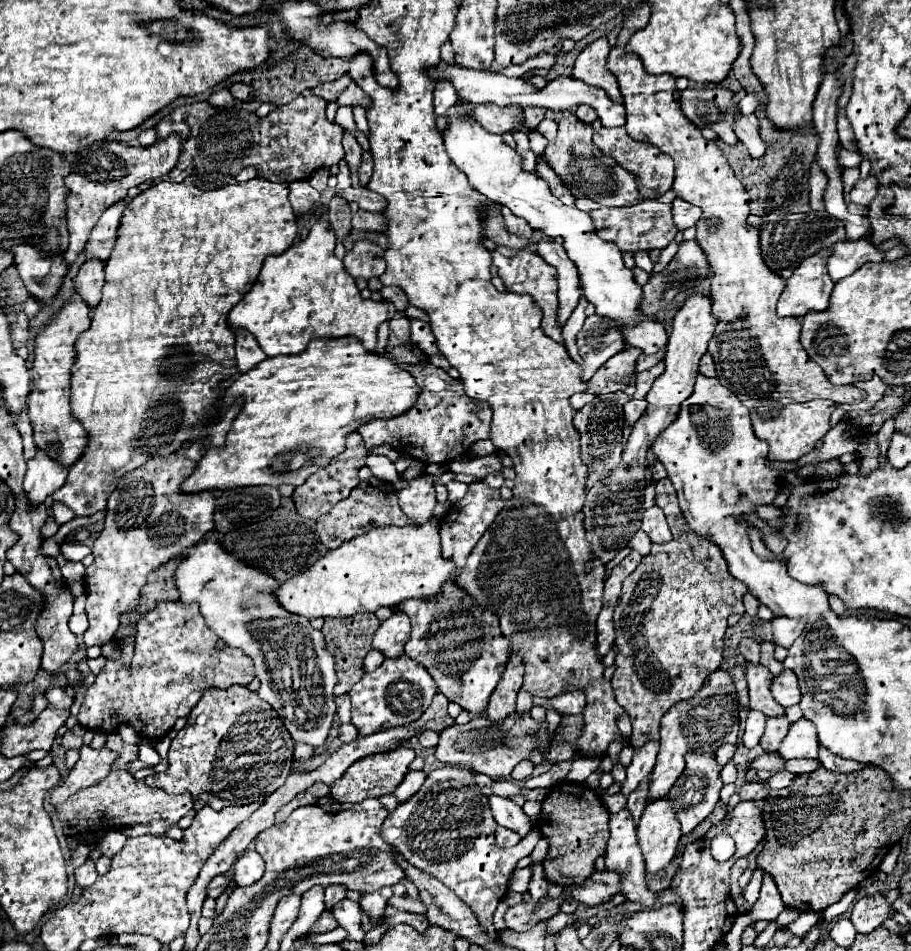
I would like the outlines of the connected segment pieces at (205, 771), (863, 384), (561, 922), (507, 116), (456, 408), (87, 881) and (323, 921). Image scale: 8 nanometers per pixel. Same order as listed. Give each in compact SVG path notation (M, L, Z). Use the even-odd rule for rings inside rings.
M242 685L228 689L208 687L198 705L186 717L184 729L168 749L168 769L148 775L144 781L166 793L192 793L194 809L210 803L212 809L264 801L274 793L292 769L294 741L278 713L254 691Z
M872 377L870 381L860 381L860 383L856 383L856 385L868 393L866 399L860 403L860 407L856 407L856 409L860 409L860 411L872 409L872 407L884 397L884 393L888 391L888 385L886 385L882 379L878 379L878 377Z
M560 912L553 916L548 923L548 933L555 934L568 924L573 924L577 920L572 914Z
M480 103L472 109L470 117L478 121L490 133L504 133L522 127L522 109L498 107L490 103Z
M398 363L406 369L422 387L416 403L412 409L398 417L388 419L372 419L358 427L358 433L364 439L366 447L374 445L394 445L400 455L408 455L422 463L450 463L452 459L464 455L478 439L486 439L490 431L490 407L470 401L464 395L462 381L448 377L444 369L434 367L432 363Z
M86 859L86 863L80 865L80 867L74 871L74 879L76 879L78 885L90 887L90 885L96 883L98 873L96 873L96 867L94 867L94 865L96 865L96 863L94 863L92 859Z
M324 911L324 913L318 917L318 921L316 921L316 929L318 929L318 925L320 925L320 933L324 933L324 931L330 931L330 929L336 929L336 927L338 927L338 923L334 921L332 911Z

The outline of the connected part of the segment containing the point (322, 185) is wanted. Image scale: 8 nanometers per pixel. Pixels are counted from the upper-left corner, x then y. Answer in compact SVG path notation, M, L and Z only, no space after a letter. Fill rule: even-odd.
M318 169L318 171L308 179L308 183L310 183L316 191L324 191L324 189L326 189L326 181L328 181L328 177L330 177L328 169Z

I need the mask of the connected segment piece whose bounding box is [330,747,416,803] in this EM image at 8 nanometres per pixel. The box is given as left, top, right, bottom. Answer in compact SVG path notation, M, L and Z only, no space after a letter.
M398 747L394 751L362 757L362 761L356 761L338 781L334 781L334 785L330 785L330 795L338 803L360 803L368 797L388 795L402 783L402 779L408 773L408 767L414 759L416 759L414 749L406 749L406 747Z

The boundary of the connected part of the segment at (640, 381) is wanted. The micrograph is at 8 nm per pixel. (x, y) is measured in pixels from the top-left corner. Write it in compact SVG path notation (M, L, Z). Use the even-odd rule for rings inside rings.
M658 363L652 369L648 369L644 373L638 373L636 375L636 391L650 391L654 379L658 379L662 375L662 369L664 369L664 365Z

